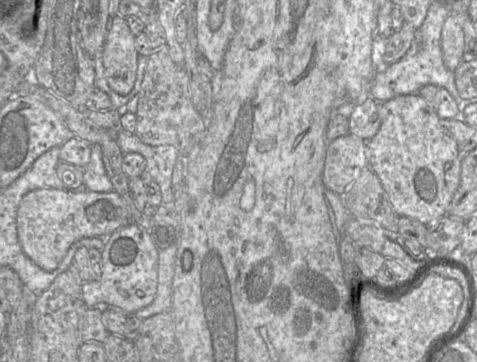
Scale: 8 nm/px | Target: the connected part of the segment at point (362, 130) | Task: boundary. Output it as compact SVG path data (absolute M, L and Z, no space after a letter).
M368 97L362 104L355 104L348 121L349 135L369 140L381 125L380 103Z

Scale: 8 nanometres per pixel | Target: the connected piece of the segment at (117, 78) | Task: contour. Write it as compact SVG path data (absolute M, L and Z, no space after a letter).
M121 15L110 19L102 61L105 78L110 87L119 94L129 94L137 79L139 53L135 47L135 35Z

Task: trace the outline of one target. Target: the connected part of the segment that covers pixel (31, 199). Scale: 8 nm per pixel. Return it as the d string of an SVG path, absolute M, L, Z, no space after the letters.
M40 188L22 198L16 223L23 251L43 269L55 271L77 241L90 237L109 237L134 222L125 201L116 191Z

